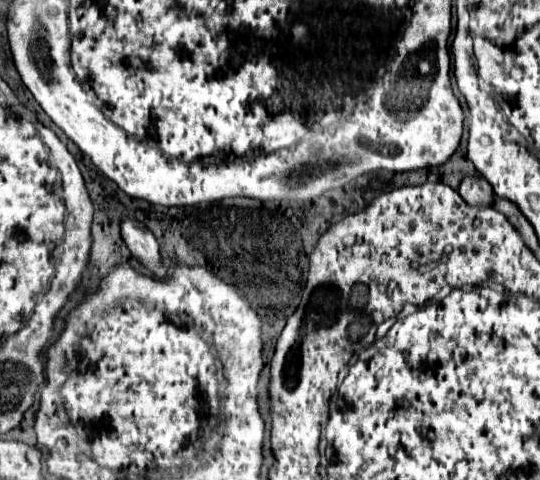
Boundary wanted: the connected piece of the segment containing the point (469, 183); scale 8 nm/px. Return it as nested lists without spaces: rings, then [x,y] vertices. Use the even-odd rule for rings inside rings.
[[[465,177],[461,181],[459,195],[471,205],[485,205],[485,207],[491,207],[493,197],[495,197],[491,185],[483,177],[479,177],[479,179],[477,177]]]

